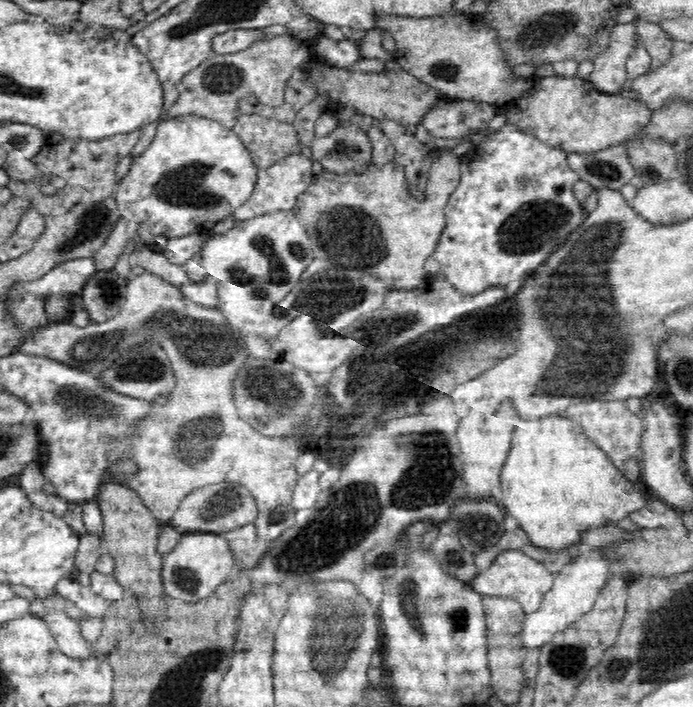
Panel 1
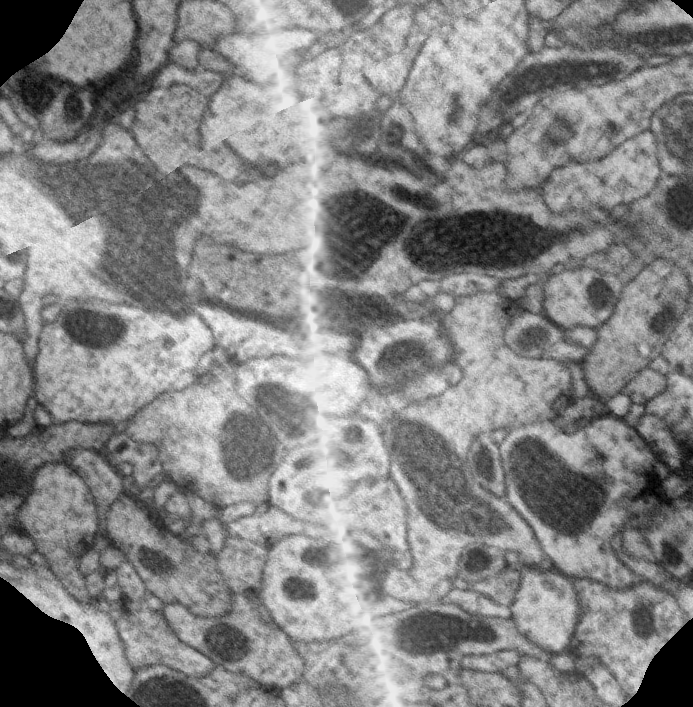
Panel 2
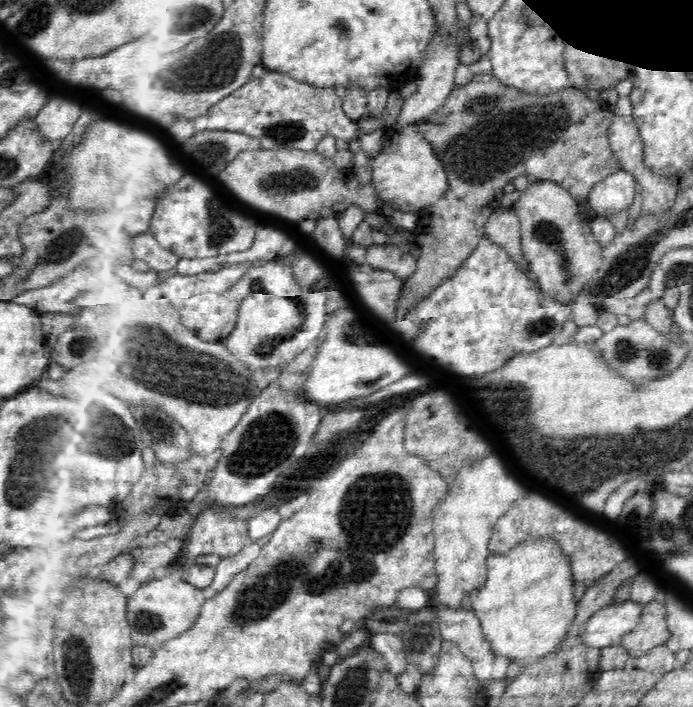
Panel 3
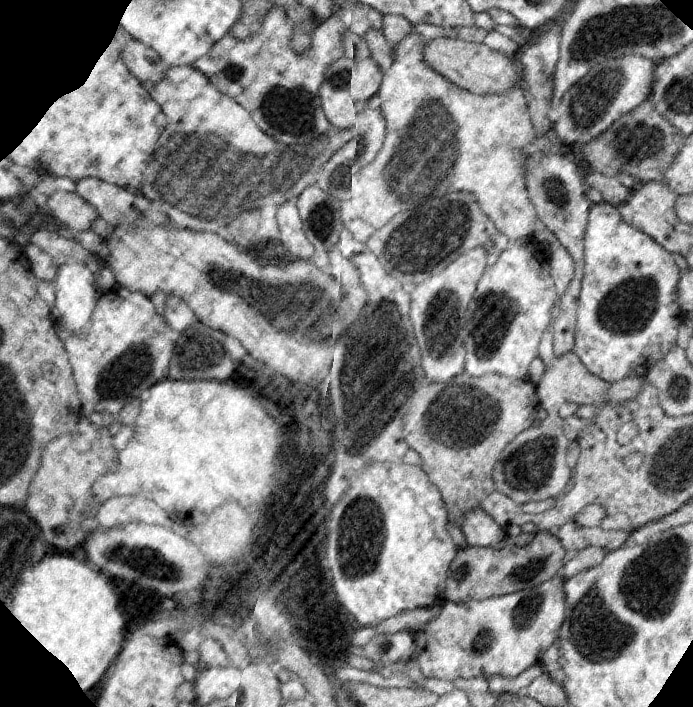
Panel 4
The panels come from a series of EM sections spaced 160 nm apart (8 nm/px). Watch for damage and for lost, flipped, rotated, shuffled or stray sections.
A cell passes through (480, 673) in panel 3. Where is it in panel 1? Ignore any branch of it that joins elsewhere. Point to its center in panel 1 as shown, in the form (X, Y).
(512, 574)

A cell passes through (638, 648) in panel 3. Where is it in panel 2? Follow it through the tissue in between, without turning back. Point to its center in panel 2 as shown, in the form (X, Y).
(203, 21)

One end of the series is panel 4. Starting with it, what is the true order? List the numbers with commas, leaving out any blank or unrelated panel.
4, 1, 2, 3

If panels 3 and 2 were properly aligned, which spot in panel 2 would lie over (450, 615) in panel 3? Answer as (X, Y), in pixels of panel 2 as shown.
(350, 110)

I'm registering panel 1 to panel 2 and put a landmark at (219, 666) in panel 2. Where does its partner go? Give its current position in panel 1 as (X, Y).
(223, 56)

